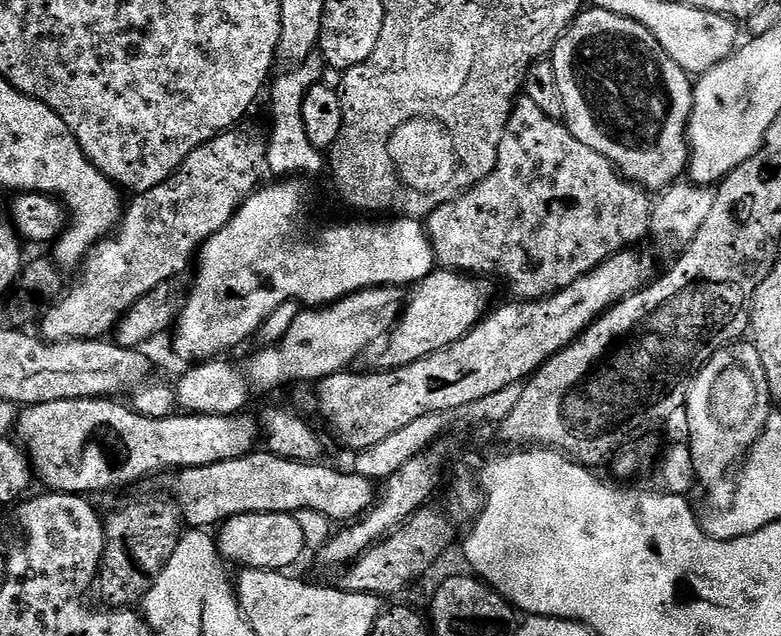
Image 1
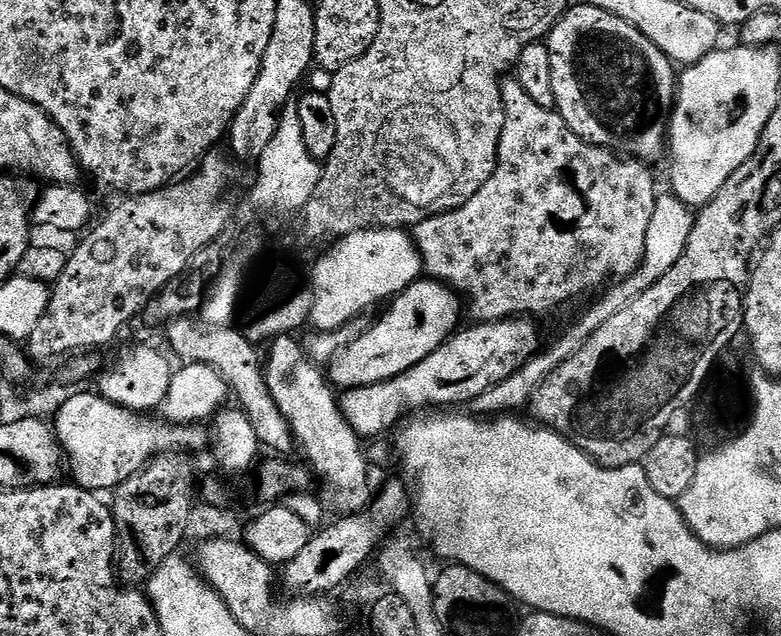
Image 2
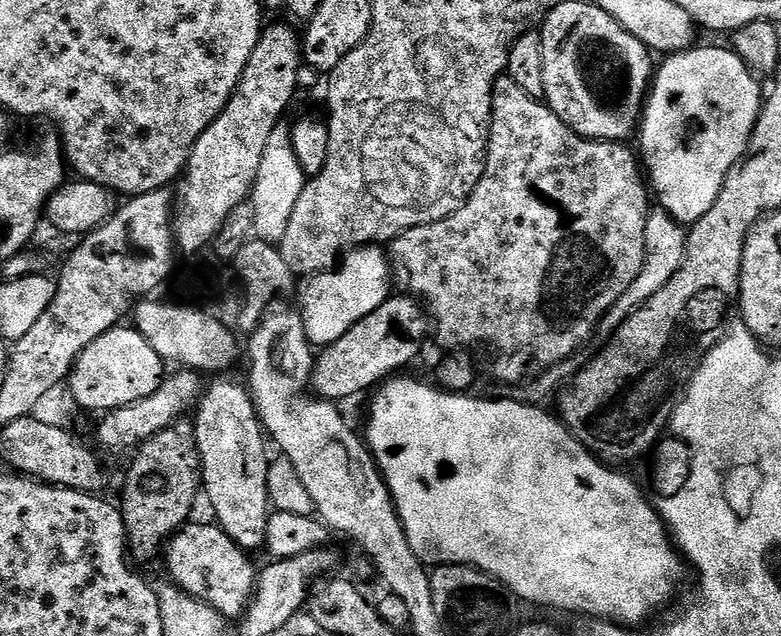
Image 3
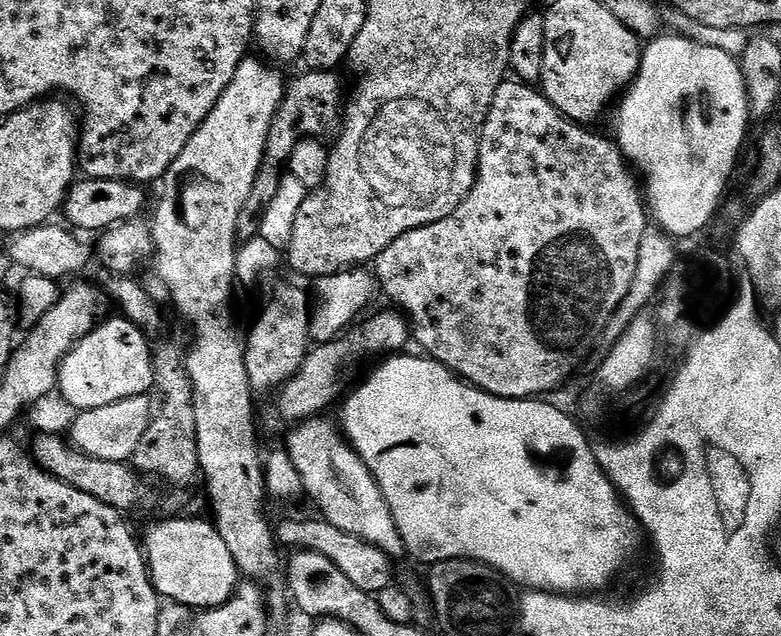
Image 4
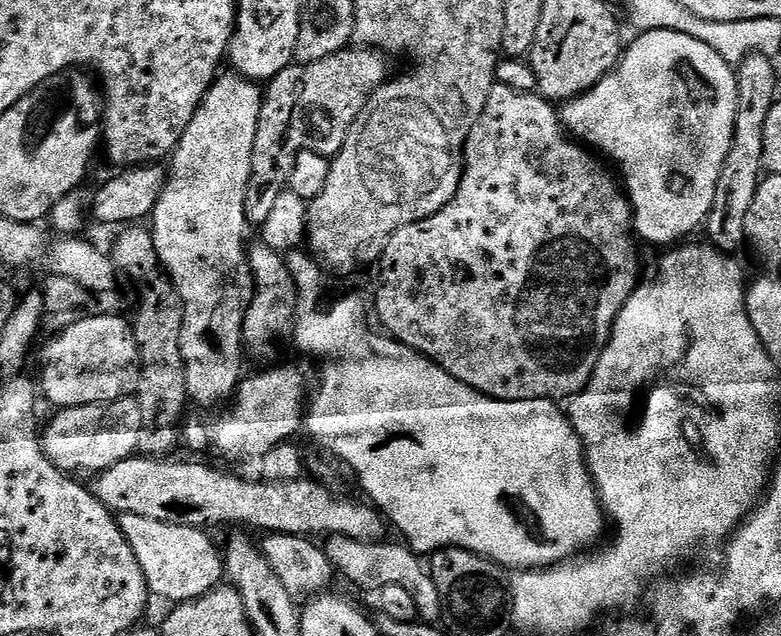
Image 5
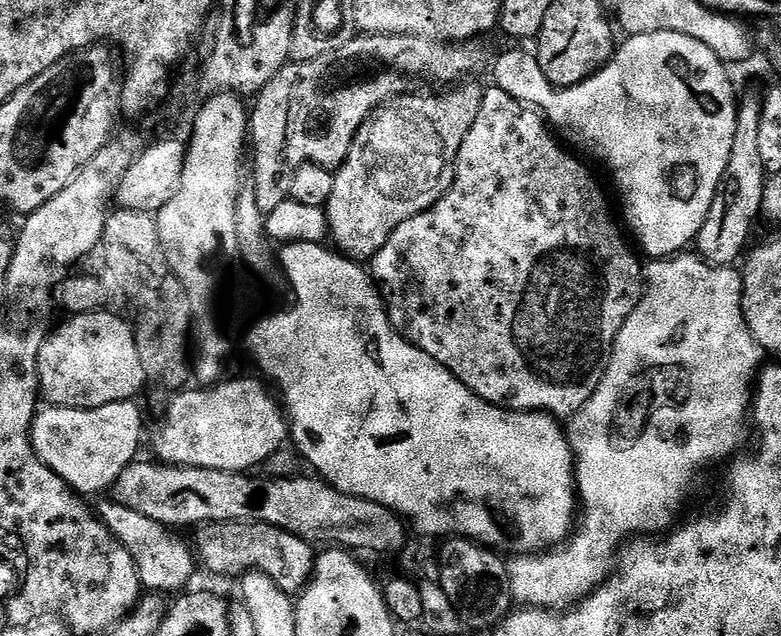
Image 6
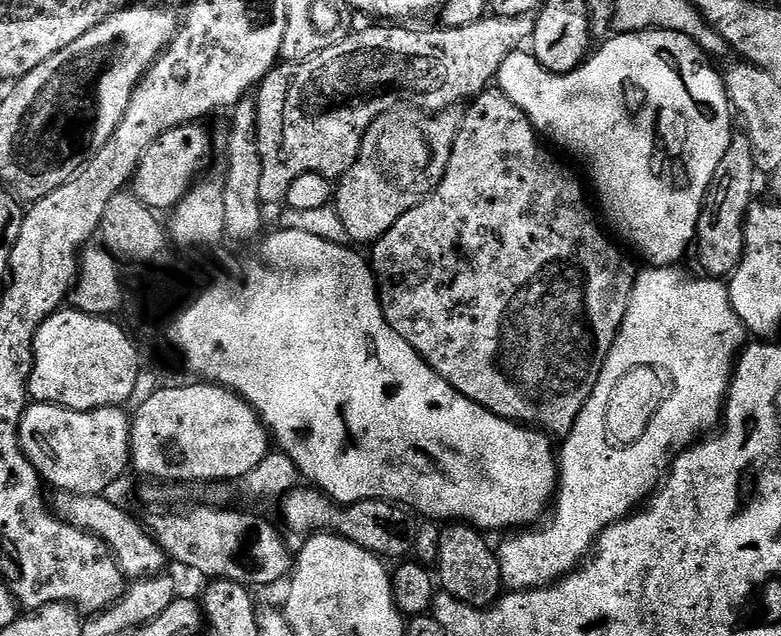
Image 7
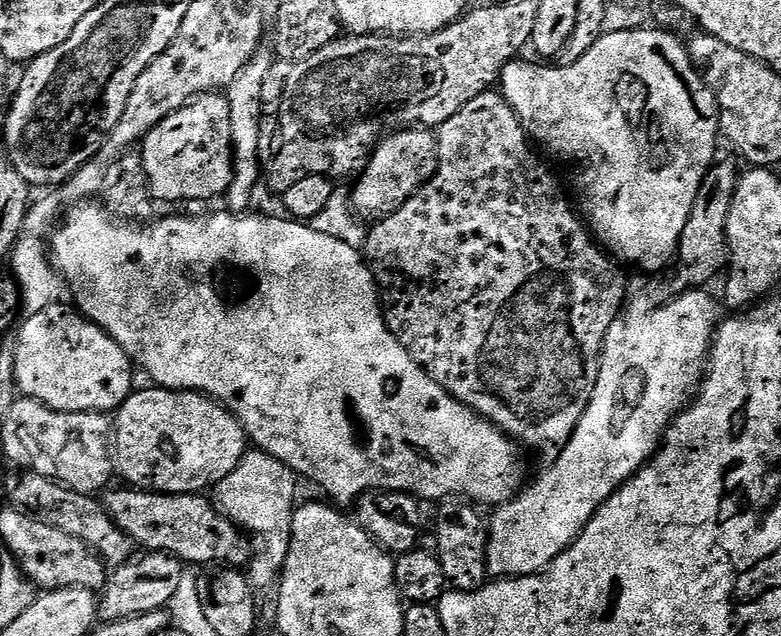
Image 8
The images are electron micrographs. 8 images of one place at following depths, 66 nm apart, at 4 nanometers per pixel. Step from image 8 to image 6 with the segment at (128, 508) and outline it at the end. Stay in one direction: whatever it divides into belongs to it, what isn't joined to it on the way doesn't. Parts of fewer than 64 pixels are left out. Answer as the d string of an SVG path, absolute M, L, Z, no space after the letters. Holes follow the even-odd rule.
M201 524L193 540L195 559L201 569L216 576L240 578L245 573L264 572L285 595L295 597L304 591L316 571L317 553L307 540L298 538L278 526L266 524Z

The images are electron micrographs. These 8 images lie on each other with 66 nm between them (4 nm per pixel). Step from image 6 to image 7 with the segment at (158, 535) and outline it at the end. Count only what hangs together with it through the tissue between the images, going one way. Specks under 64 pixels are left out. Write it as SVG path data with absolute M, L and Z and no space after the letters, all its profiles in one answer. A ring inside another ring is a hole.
M73 492L55 493L56 497L51 497L50 507L60 519L65 520L70 526L74 526L83 532L89 532L98 537L102 542L106 542L106 546L111 550L112 556L118 562L118 566L123 570L125 577L129 581L143 580L146 576L158 576L165 571L166 557L162 546L158 546L156 539L152 537L151 532L143 523L140 524L127 512L124 508L119 508L114 501L108 500L107 495L91 496L90 494L74 494Z

